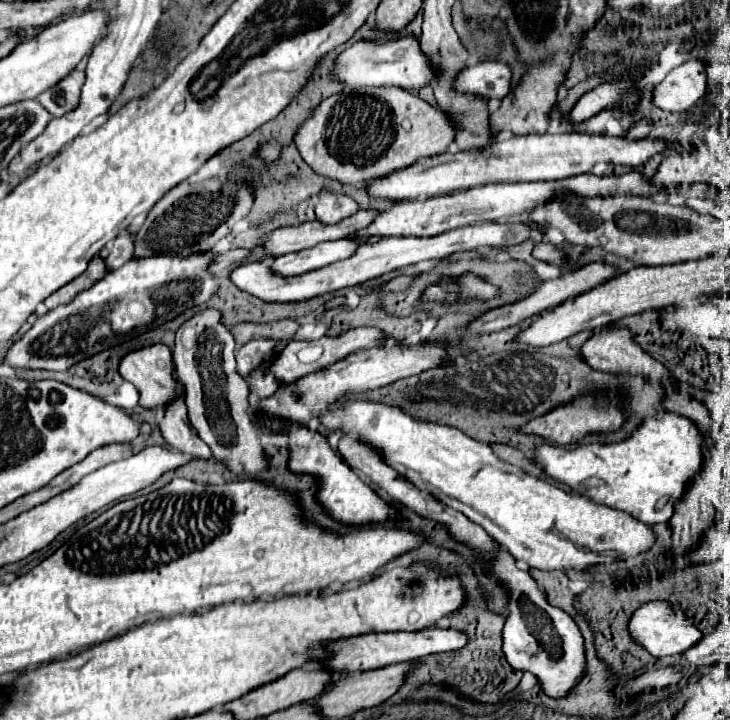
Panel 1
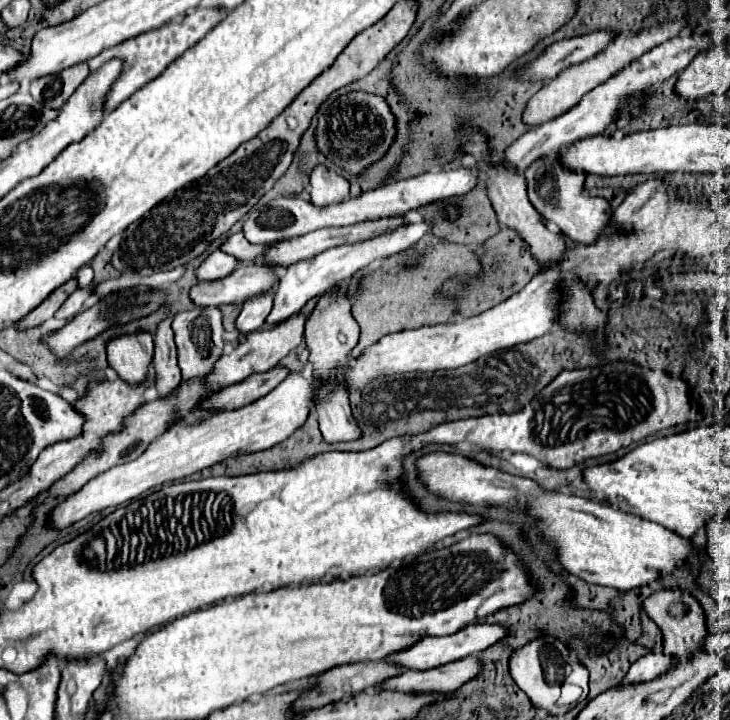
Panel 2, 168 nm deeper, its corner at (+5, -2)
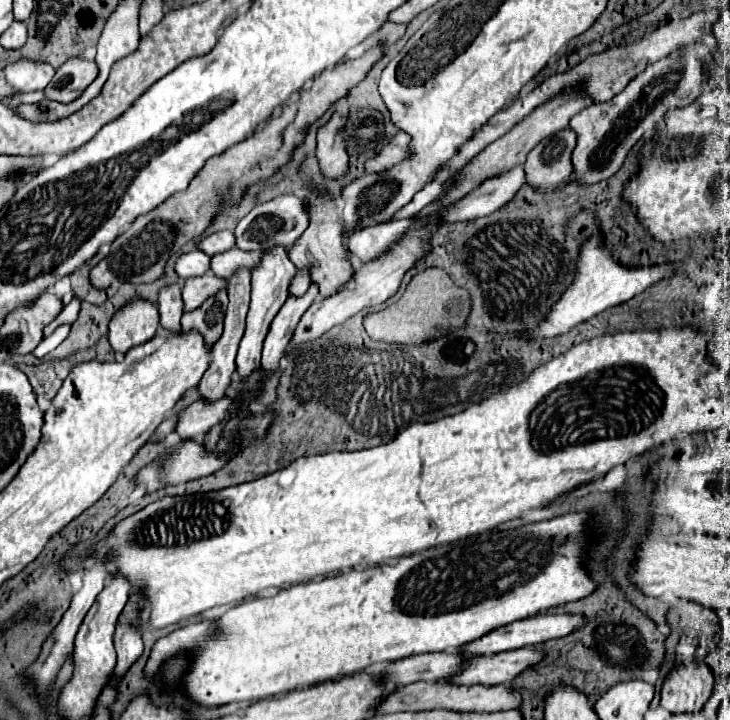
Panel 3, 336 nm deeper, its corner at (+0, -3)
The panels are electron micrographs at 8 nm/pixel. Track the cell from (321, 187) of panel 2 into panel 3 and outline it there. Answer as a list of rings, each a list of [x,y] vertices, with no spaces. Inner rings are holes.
[[[334,114],[326,126],[318,130],[316,158],[324,178],[338,180],[348,174],[348,154],[344,146],[344,136],[338,132],[344,126],[344,116]]]

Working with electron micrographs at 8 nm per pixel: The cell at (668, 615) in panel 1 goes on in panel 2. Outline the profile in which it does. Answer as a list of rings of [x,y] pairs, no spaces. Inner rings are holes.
[[[663,653],[645,655],[631,665],[625,679],[621,679],[621,685],[637,685],[637,683],[653,681],[661,677],[663,673],[667,673],[667,669],[669,669],[669,659],[665,659]]]

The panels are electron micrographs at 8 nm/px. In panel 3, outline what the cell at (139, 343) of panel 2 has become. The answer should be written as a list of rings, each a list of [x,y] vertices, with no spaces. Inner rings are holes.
[[[132,300],[110,322],[110,346],[116,354],[126,354],[130,348],[152,340],[158,326],[158,308],[152,302]]]

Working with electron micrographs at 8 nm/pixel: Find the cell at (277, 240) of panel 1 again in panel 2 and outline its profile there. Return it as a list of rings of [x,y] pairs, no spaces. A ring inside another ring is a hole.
[[[235,233],[219,249],[225,251],[225,253],[229,253],[229,255],[233,255],[235,259],[245,261],[245,263],[255,263],[269,249],[269,245],[265,245],[265,247],[251,245],[251,243],[247,243],[247,239],[241,233]]]

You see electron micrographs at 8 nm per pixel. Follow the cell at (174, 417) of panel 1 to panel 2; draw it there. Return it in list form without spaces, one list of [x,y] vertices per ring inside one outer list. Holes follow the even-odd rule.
[[[171,317],[163,319],[157,325],[155,331],[155,355],[153,355],[153,367],[157,371],[157,391],[159,395],[169,395],[177,383],[181,383],[181,369],[177,365],[177,347],[173,341],[173,329],[171,329]]]

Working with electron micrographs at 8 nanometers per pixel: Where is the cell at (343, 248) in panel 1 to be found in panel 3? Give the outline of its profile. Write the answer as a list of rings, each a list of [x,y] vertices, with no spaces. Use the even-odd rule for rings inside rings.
[[[204,274],[200,278],[190,278],[186,280],[184,288],[182,288],[182,300],[184,300],[184,310],[190,312],[194,308],[198,308],[200,304],[204,304],[210,296],[214,296],[212,292],[220,292],[226,290],[228,280],[220,278],[220,276],[212,276],[212,274]]]

